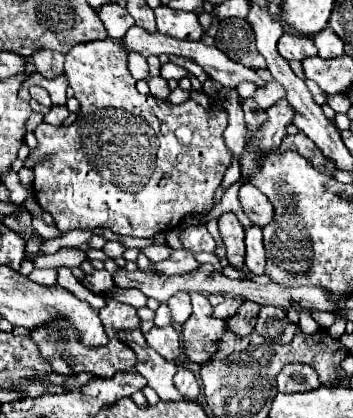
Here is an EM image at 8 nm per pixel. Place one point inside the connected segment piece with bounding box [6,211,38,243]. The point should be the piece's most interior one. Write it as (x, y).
(22, 223)

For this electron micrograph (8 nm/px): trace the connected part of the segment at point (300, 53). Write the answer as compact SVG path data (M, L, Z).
M284 33L278 41L278 53L286 61L304 61L304 57L314 57L318 51L312 45L312 37L302 37L294 33Z

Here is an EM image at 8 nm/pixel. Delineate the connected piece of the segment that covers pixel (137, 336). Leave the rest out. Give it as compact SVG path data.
M140 327L132 331L120 331L120 341L132 347L136 357L136 371L148 379L148 385L158 393L162 401L184 401L180 391L176 391L172 377L176 373L176 363L160 357L154 349L148 347Z

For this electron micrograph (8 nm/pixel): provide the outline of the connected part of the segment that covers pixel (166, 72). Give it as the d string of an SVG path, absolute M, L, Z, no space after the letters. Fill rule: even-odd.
M168 62L167 64L162 65L160 69L160 74L166 80L180 80L183 77L188 77L187 71L185 69L174 65L172 62Z

